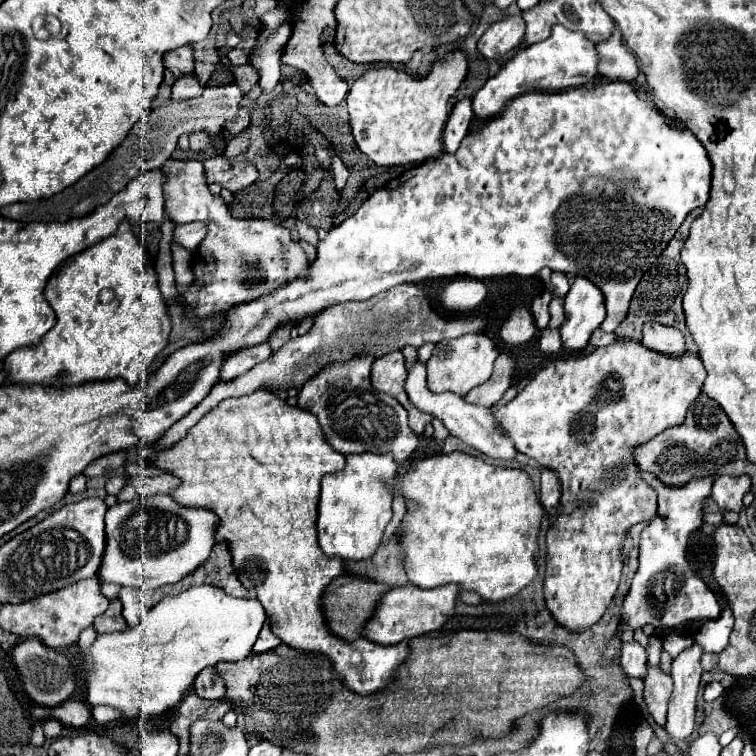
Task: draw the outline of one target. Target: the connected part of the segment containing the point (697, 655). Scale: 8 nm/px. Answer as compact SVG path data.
M695 643L673 659L671 679L673 695L669 701L669 715L665 731L673 741L685 741L695 727L695 699L701 681L701 647Z

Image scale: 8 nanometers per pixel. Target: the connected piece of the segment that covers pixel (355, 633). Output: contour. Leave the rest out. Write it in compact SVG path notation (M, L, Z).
M339 575L337 579L333 579L321 599L321 611L325 615L325 623L329 627L329 631L345 641L355 641L361 637L361 629L365 625L365 621L369 619L369 615L373 613L375 601L387 591L391 589L391 585L381 585L375 581L367 581L363 577L355 577L355 575Z

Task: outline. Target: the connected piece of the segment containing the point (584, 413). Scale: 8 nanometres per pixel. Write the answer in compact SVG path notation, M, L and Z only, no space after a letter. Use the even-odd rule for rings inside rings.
M627 341L627 343L611 343L607 347L599 347L597 351L593 351L591 355L585 355L583 359L575 355L558 355L547 365L543 367L533 379L527 383L525 389L521 389L515 399L511 399L507 405L499 405L499 407L491 407L491 415L495 417L495 421L499 423L499 427L503 429L505 435L511 437L511 441L515 443L517 451L527 455L527 457L533 457L537 459L543 467L555 471L559 475L559 481L561 481L561 505L563 505L563 511L555 517L553 525L549 527L547 531L547 569L545 569L545 581L543 581L543 589L545 589L545 605L547 609L551 611L551 617L565 629L569 631L575 631L575 633L581 633L585 629L589 629L591 625L595 625L605 609L609 607L615 591L617 591L617 585L619 585L619 577L621 577L621 569L623 569L623 559L621 559L621 549L623 549L623 541L625 541L625 535L629 533L629 529L637 523L647 523L655 517L655 511L657 511L657 495L655 491L643 483L639 479L639 469L635 467L635 461L633 461L633 455L631 455L631 449L635 449L635 445L639 443L645 443L649 439L653 439L655 435L659 435L661 431L665 431L667 427L675 427L675 425L681 425L685 421L685 413L689 409L689 405L697 399L697 395L701 393L701 387L703 387L703 381L705 381L705 367L701 363L701 359L693 353L687 353L683 355L683 359L671 359L667 355L659 355L647 347L643 347L639 341Z

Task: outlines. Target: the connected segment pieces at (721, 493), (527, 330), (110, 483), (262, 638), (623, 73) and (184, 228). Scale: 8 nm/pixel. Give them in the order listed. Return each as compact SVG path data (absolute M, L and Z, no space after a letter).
M723 475L721 479L715 481L711 497L717 501L717 505L723 511L735 511L739 513L743 507L743 495L751 489L751 477L727 477Z
M517 307L501 329L501 339L507 345L523 345L535 337L535 323L527 307Z
M113 475L113 477L109 477L107 479L107 483L105 483L105 489L107 489L107 493L109 495L117 495L119 491L121 491L121 487L125 485L125 477L123 475Z
M265 621L265 625L263 625L263 629L261 629L261 635L259 635L253 651L255 651L255 653L263 653L263 651L269 651L269 649L275 649L279 643L281 643L281 639L273 633L271 623Z
M619 29L613 31L613 37L605 43L599 43L599 75L611 81L635 81L635 77L639 75L639 67L637 61L633 57L633 53L621 43L621 33Z
M203 223L175 225L175 229L173 229L173 241L193 253L195 247L199 247L199 243L201 243L205 233L207 233L207 227L203 227Z

